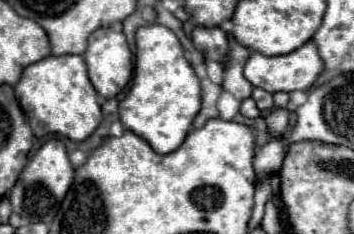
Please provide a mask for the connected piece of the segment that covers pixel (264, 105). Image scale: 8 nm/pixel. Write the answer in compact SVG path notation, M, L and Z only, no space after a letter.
M254 89L254 93L252 93L252 99L256 101L256 105L258 105L258 109L260 111L266 111L266 109L272 109L274 107L274 103L272 103L272 93L268 93L268 91L264 91L264 89Z

